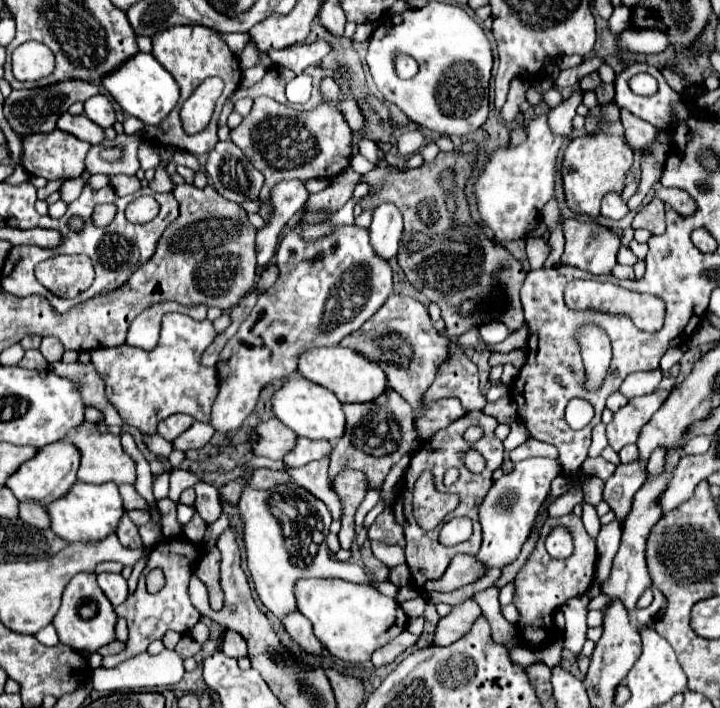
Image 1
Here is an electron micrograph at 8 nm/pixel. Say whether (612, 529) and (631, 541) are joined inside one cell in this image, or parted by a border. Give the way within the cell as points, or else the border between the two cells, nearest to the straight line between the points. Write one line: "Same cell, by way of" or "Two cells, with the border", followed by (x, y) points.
Two cells, with the border (602, 584), (610, 577), (612, 566), (614, 563), (614, 558), (618, 553), (618, 550), (620, 549), (620, 544), (622, 541), (622, 523)

